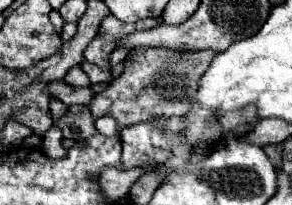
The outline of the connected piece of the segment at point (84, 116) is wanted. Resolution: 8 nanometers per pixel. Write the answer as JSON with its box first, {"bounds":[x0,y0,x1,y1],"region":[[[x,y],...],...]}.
{"bounds":[57,106,97,140],"region":[[[69,106],[67,112],[57,120],[57,126],[61,128],[63,138],[71,140],[85,140],[97,132],[95,120],[87,106]]]}

